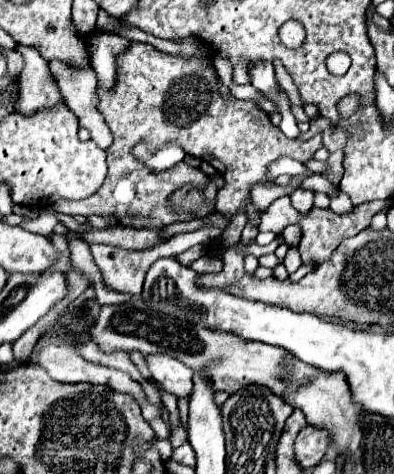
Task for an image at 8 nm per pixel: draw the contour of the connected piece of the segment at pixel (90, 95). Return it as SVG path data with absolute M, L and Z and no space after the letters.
M50 60L50 70L58 78L58 88L64 96L68 108L76 114L80 126L88 128L92 140L100 148L108 148L112 144L112 134L96 110L96 72L92 66L68 66L64 60Z

